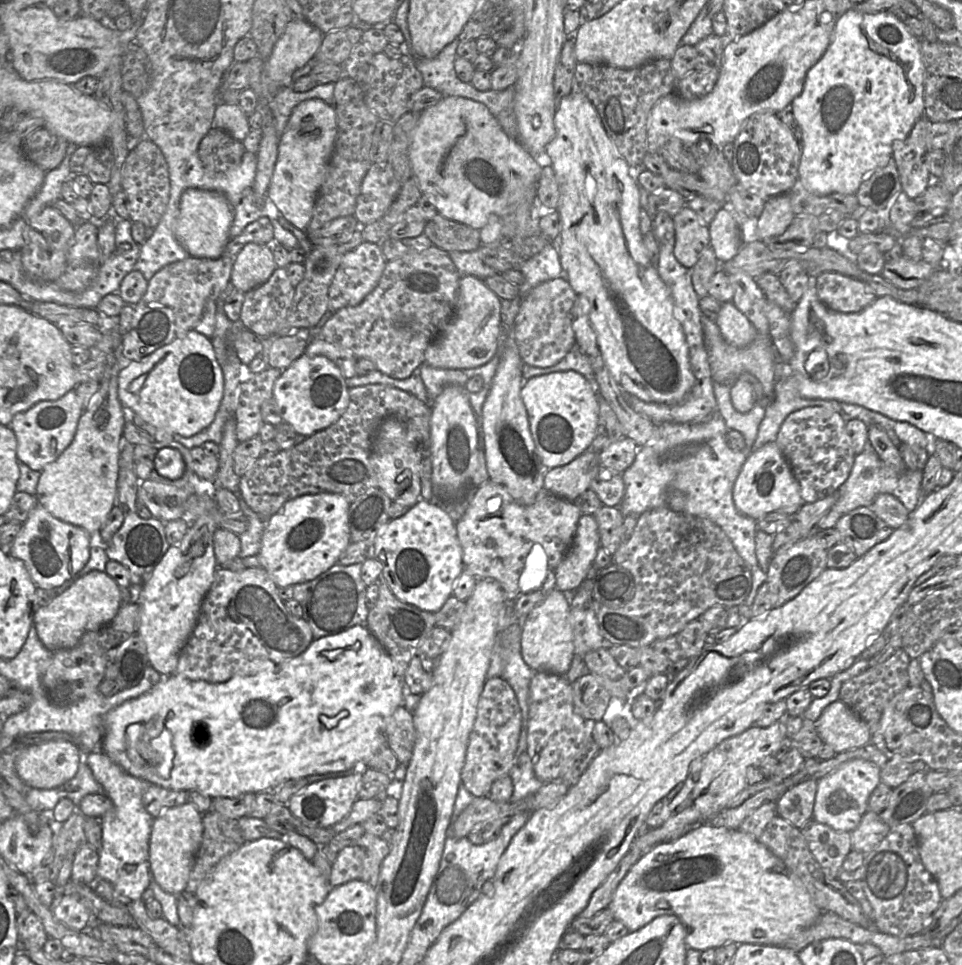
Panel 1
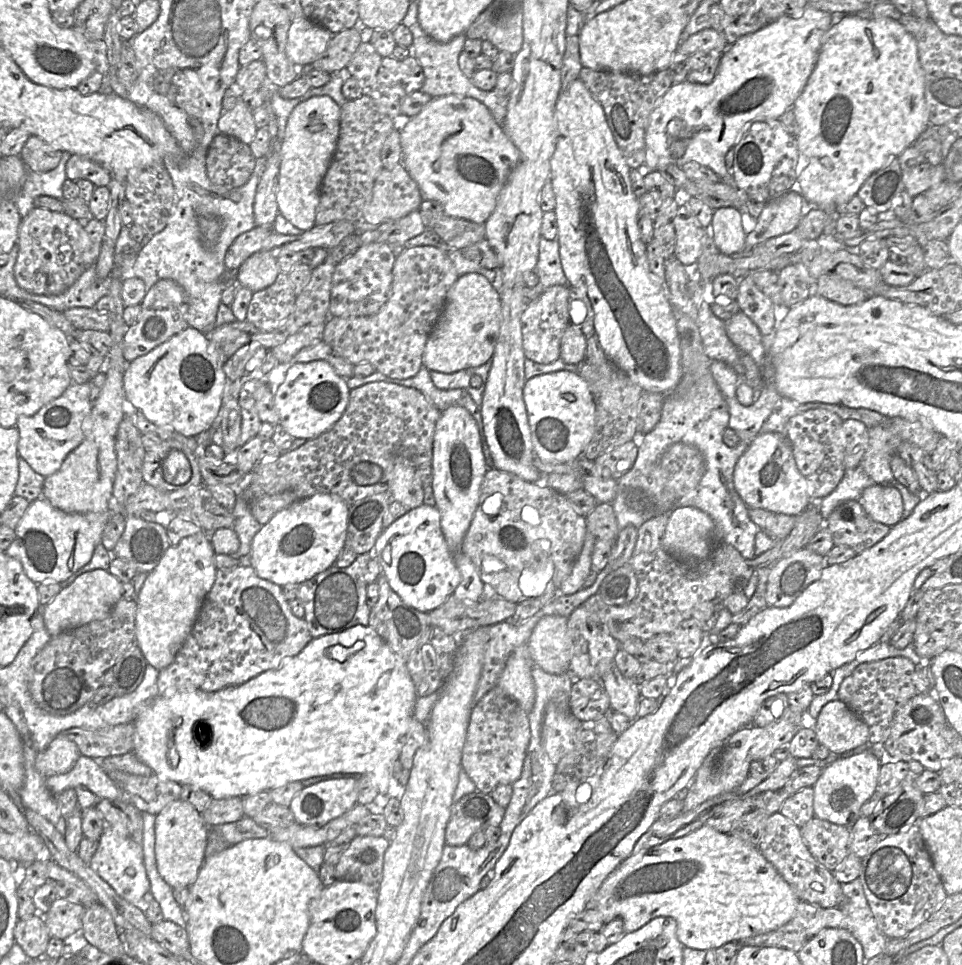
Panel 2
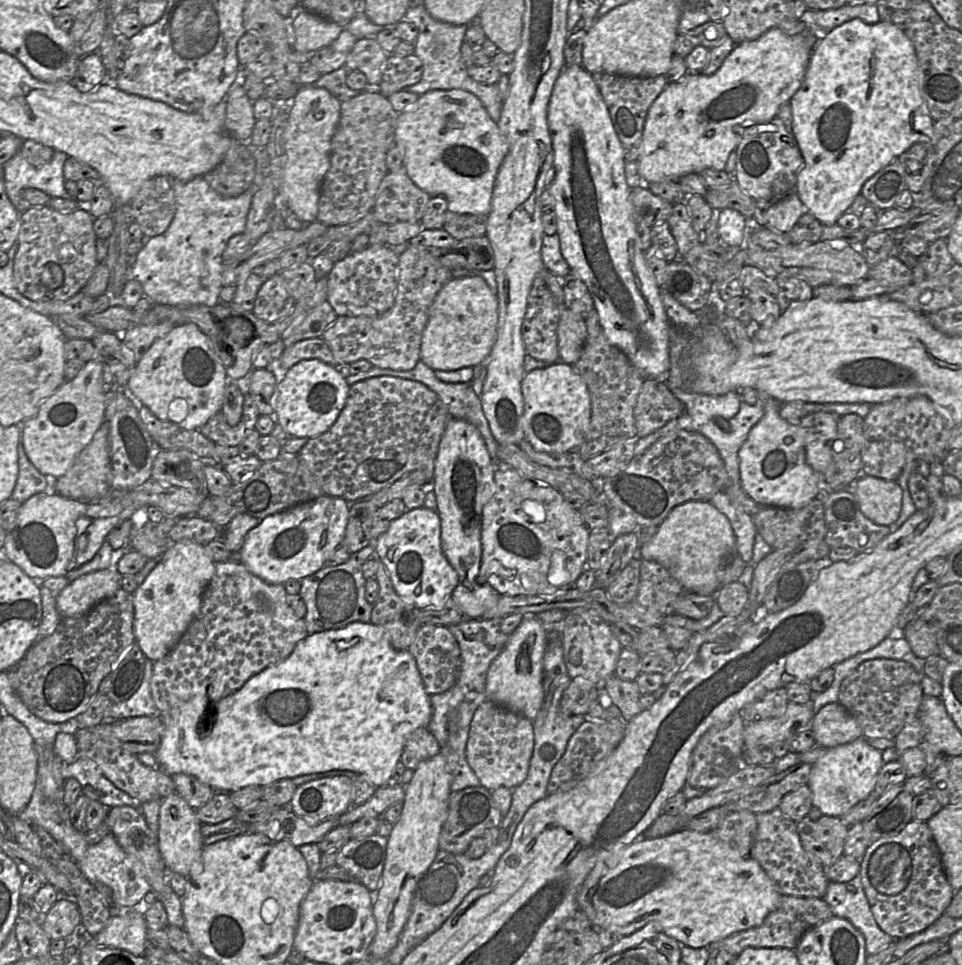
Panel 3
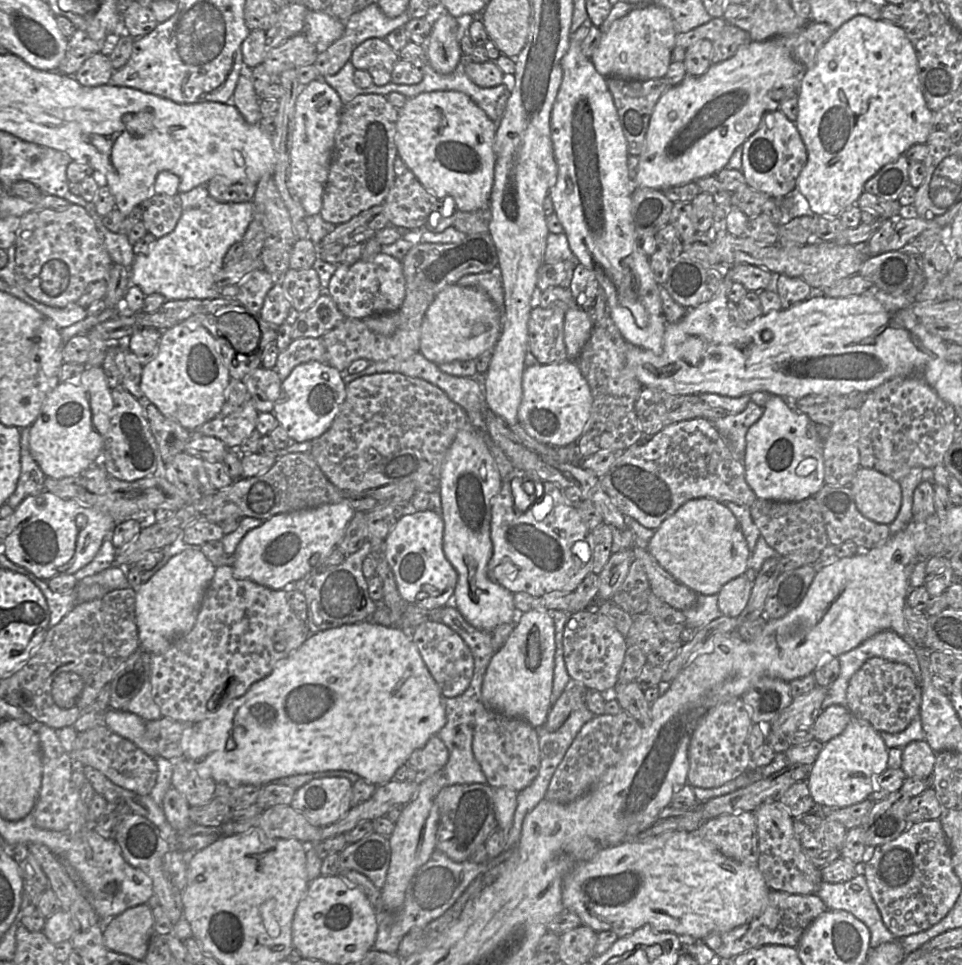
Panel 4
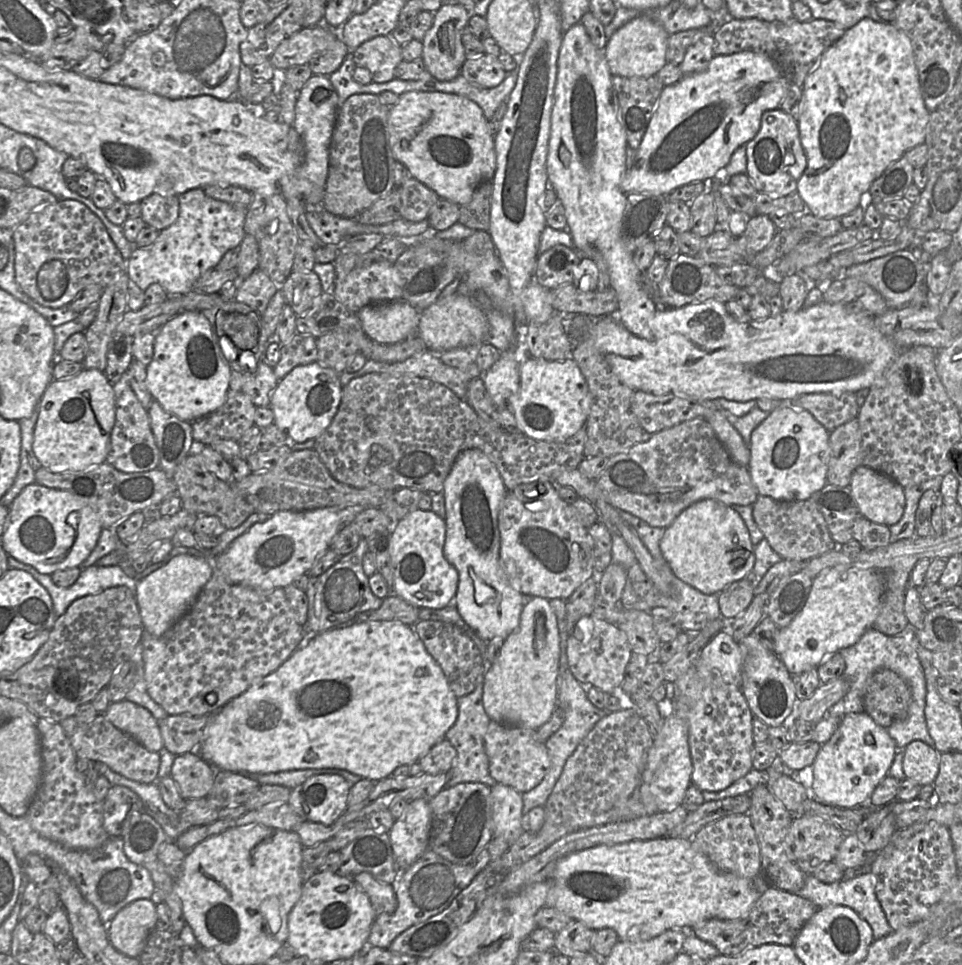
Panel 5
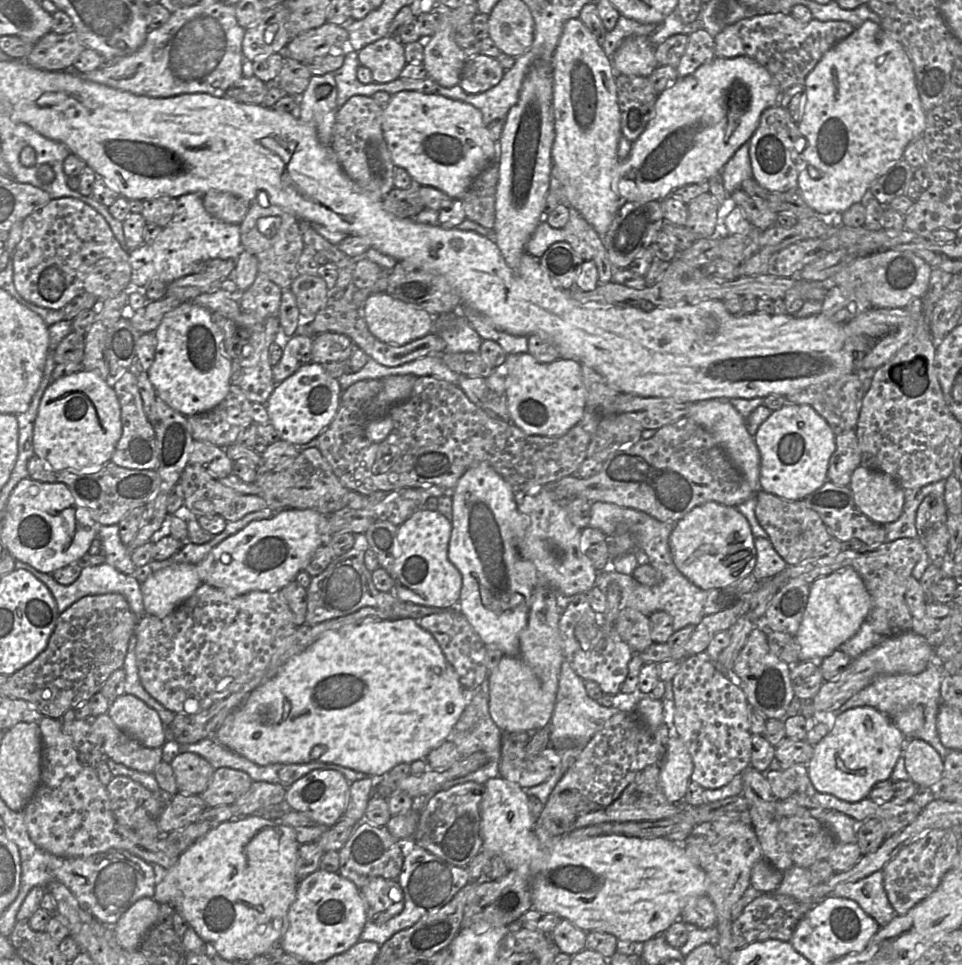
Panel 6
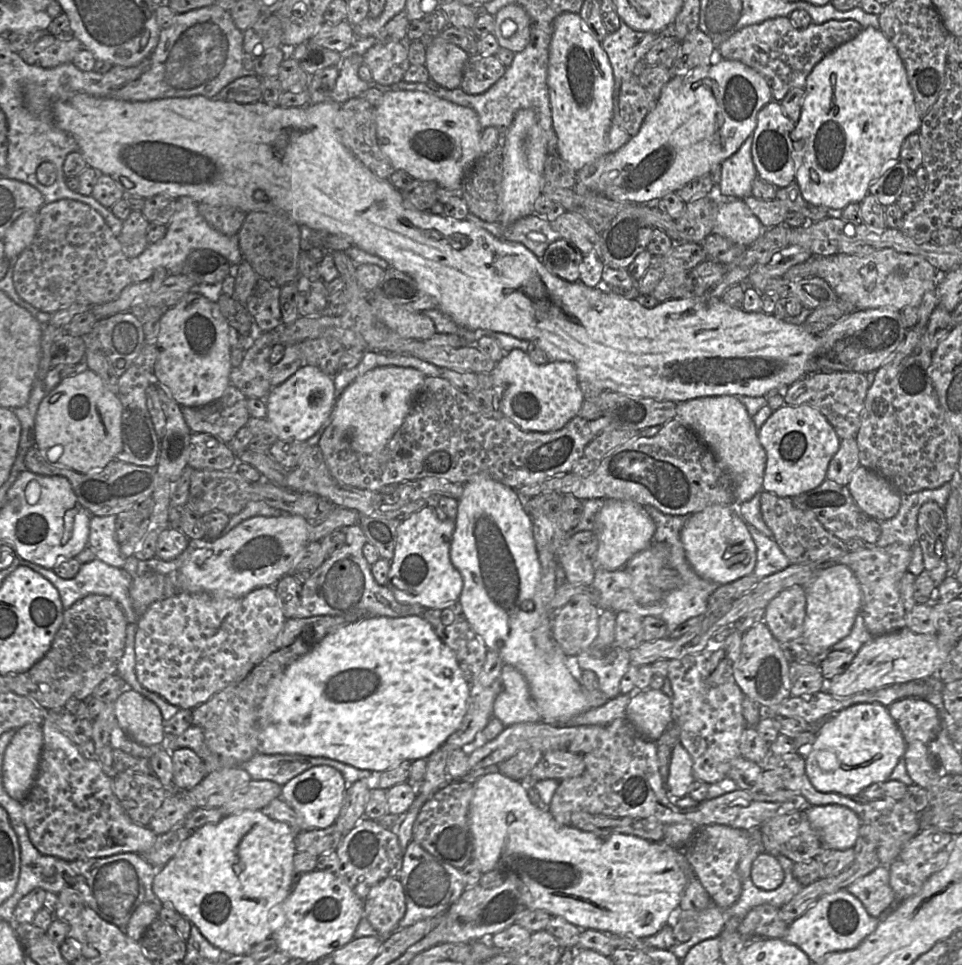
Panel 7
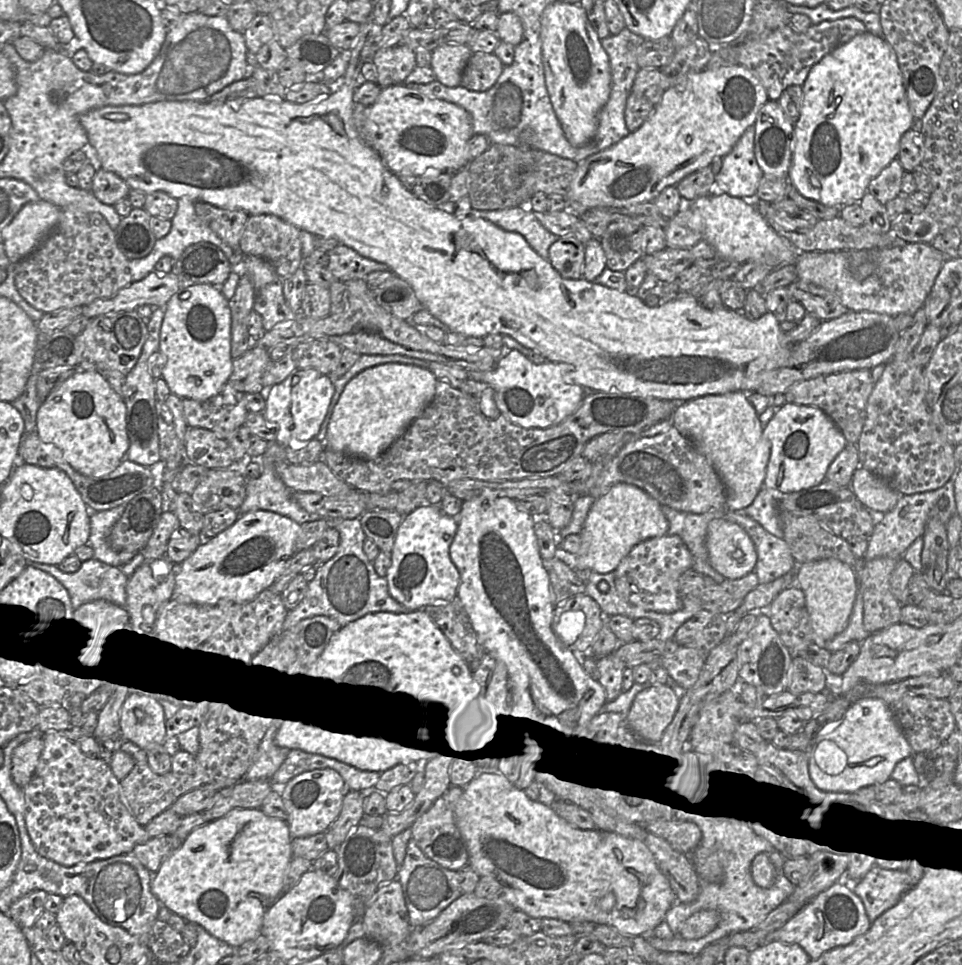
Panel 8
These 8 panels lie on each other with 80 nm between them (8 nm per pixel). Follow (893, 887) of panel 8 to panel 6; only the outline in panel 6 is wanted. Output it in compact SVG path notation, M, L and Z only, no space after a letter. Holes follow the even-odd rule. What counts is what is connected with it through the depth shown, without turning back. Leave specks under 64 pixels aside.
M882 870L856 882L840 884L829 896L855 901L880 927L888 924L895 916L883 887Z

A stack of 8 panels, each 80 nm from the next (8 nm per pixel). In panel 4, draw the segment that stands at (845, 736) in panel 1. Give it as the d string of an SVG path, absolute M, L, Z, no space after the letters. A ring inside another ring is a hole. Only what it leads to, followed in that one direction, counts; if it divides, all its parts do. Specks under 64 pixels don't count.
M831 705L827 707L819 713L811 727L813 738L823 745L826 744L845 730L852 716L845 706Z

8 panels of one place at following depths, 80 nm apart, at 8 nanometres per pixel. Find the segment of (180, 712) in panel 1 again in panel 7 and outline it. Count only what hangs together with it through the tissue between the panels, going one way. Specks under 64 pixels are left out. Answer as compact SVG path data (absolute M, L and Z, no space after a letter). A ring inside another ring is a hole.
M421 615L406 617L370 616L340 627L327 636L310 653L290 664L284 673L268 686L268 692L259 710L258 753L265 755L299 754L324 757L351 765L358 769L381 773L402 761L427 759L446 742L461 725L467 711L470 684L465 679L453 651L440 639L432 625Z

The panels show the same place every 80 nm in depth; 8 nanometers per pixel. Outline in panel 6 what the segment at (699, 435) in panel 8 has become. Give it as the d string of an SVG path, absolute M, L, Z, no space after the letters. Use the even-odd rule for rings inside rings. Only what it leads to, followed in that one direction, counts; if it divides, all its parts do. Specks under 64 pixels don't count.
M710 399L698 401L691 405L688 416L702 426L714 440L725 450L728 457L746 479L753 491L762 491L760 487L760 453L754 437L749 434L745 418L728 400Z

